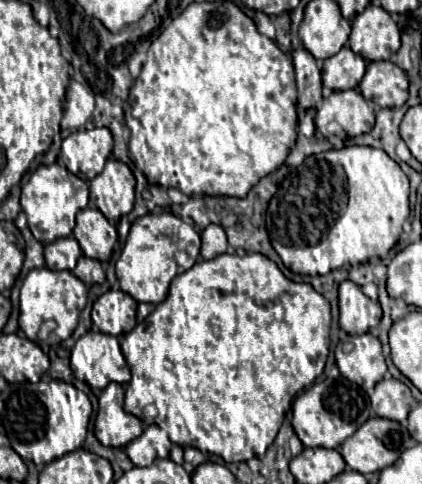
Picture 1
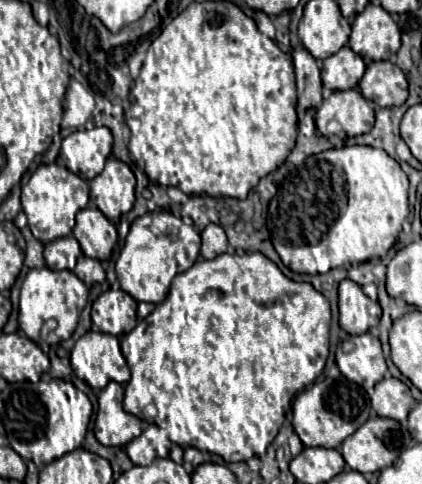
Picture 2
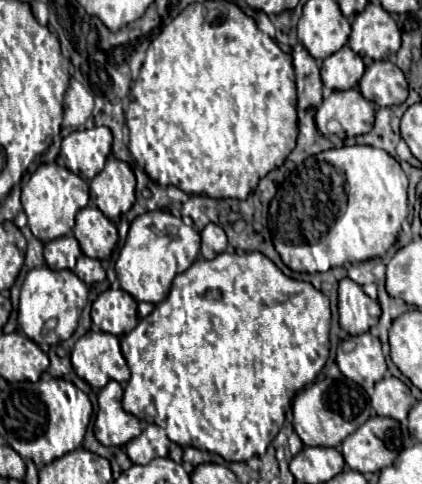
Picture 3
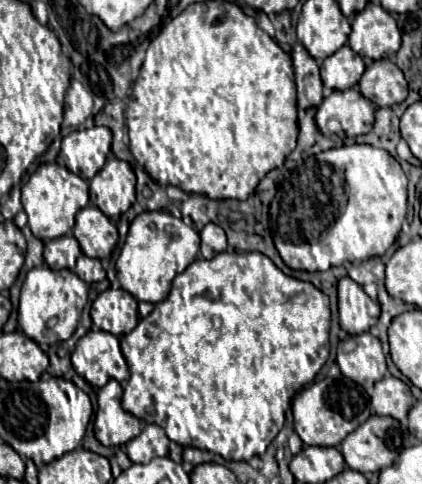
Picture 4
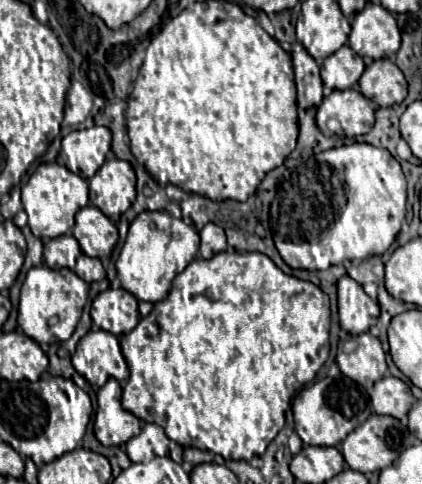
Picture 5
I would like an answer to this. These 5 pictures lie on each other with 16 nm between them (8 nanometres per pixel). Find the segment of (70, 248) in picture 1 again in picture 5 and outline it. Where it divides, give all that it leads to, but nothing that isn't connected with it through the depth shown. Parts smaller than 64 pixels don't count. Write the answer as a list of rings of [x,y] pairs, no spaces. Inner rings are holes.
[[[64,234],[44,242],[44,262],[52,270],[60,268],[74,268],[76,258],[82,254],[76,238],[72,234]]]

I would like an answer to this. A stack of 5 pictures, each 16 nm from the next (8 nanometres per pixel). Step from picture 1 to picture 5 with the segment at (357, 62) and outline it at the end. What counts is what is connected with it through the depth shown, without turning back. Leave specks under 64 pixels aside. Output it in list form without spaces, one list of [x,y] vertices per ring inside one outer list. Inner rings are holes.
[[[344,44],[338,52],[328,56],[322,62],[322,82],[332,90],[348,90],[354,88],[364,72],[364,60]]]

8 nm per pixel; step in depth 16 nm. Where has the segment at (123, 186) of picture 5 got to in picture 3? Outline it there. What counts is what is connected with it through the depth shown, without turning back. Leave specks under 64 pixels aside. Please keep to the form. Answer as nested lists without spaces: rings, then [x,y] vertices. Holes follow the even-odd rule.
[[[110,156],[104,170],[90,180],[90,202],[104,212],[108,220],[116,222],[132,208],[134,186],[136,178],[132,168],[126,162]]]

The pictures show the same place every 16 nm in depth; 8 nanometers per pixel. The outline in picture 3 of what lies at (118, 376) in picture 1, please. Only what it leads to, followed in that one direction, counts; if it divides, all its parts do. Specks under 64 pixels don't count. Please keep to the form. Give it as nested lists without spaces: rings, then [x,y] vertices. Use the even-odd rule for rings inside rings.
[[[86,332],[72,350],[72,368],[92,388],[100,390],[108,380],[128,382],[130,370],[120,352],[116,336],[106,332]]]

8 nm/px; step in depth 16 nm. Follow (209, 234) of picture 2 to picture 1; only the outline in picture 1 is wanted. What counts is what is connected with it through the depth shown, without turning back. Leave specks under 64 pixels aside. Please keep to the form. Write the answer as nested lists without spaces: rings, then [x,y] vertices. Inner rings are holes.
[[[210,224],[204,232],[202,232],[202,248],[200,248],[200,256],[204,260],[212,260],[220,254],[224,254],[228,248],[228,242],[226,242],[226,232],[222,226],[216,226],[216,224]]]

